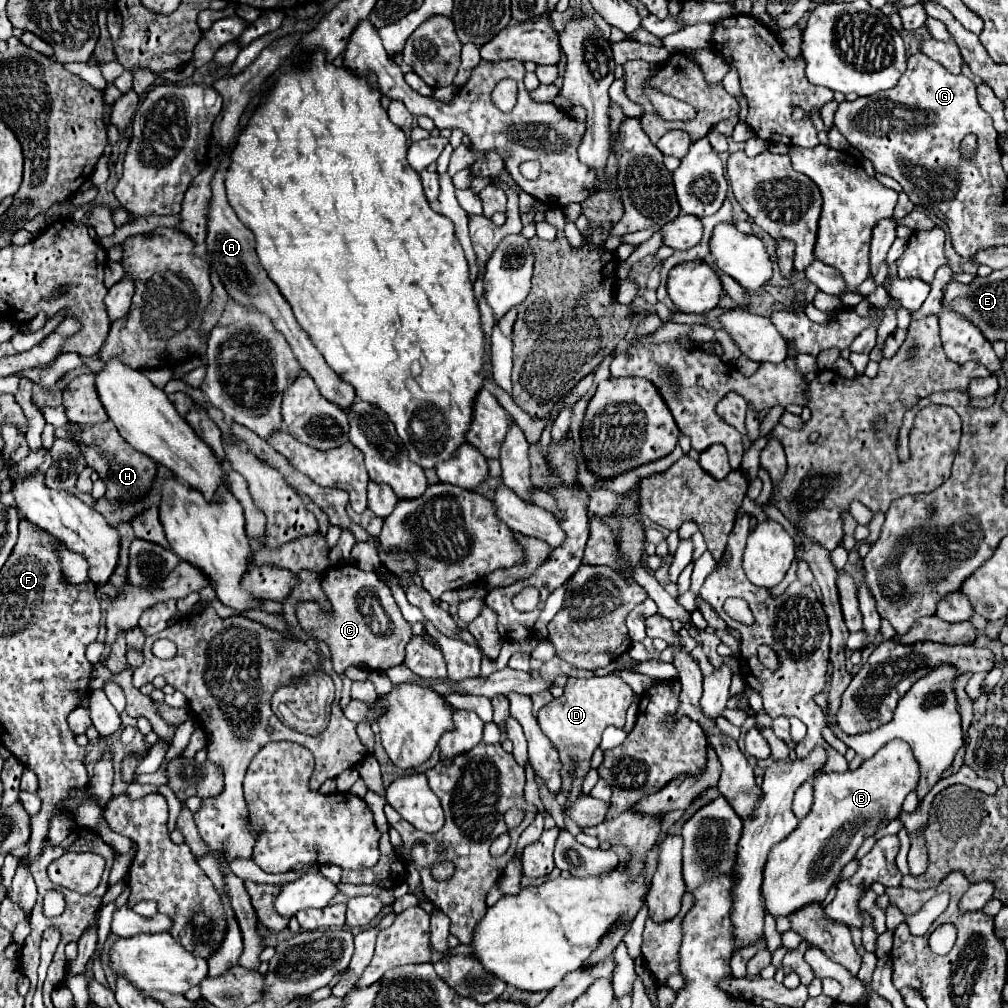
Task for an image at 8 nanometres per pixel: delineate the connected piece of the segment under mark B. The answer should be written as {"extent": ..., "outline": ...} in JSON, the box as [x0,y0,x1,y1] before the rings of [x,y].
{"extent":[763,739,919,917],"outline":[[[899,739],[889,741],[887,745],[883,745],[871,759],[863,761],[863,765],[861,765],[859,769],[855,769],[855,771],[849,771],[849,769],[847,769],[845,773],[819,773],[819,775],[815,777],[815,781],[813,781],[813,805],[811,805],[811,811],[807,813],[807,817],[803,817],[803,819],[799,821],[797,829],[795,829],[787,839],[783,839],[783,843],[777,843],[775,847],[771,847],[771,855],[767,857],[767,867],[763,869],[763,905],[765,905],[765,911],[767,911],[769,915],[773,915],[773,917],[787,917],[787,915],[799,911],[799,909],[805,907],[805,905],[821,903],[821,901],[827,897],[827,893],[829,893],[829,889],[831,889],[831,885],[833,885],[833,879],[835,879],[837,875],[841,875],[841,869],[853,859],[853,855],[857,853],[857,849],[861,847],[861,843],[863,843],[867,837],[871,837],[877,829],[885,827],[889,821],[893,821],[893,819],[899,817],[901,805],[903,805],[905,797],[917,787],[917,781],[919,781],[919,763],[915,761],[915,757],[913,757],[913,753],[911,753],[911,747],[909,747],[907,743],[903,743],[903,741],[899,741]]]}

